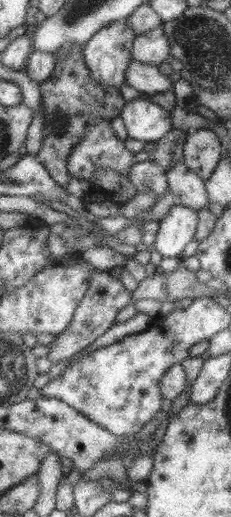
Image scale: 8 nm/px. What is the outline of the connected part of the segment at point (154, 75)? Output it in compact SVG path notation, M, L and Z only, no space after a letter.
M133 60L129 61L129 65L127 65L125 78L125 84L132 86L144 96L167 92L172 89L174 84L167 75L161 74L154 65L143 65Z

